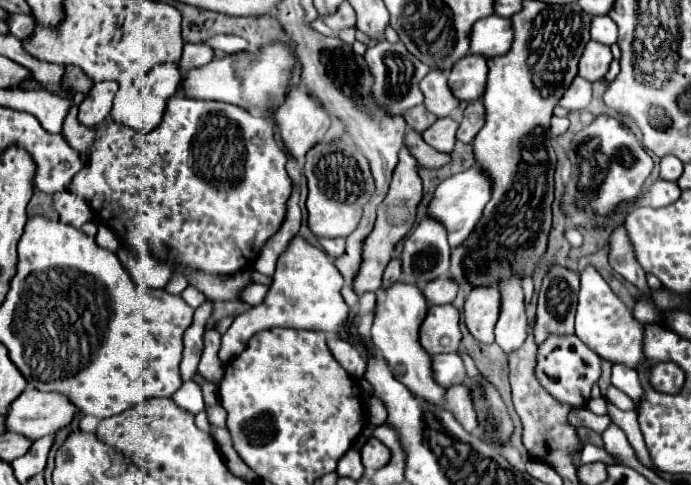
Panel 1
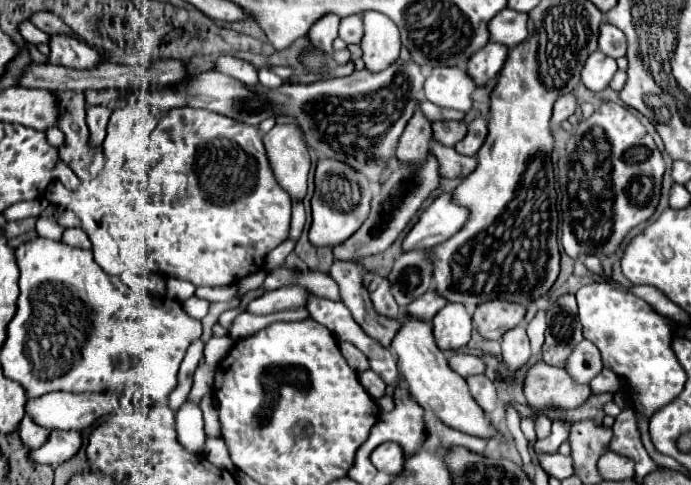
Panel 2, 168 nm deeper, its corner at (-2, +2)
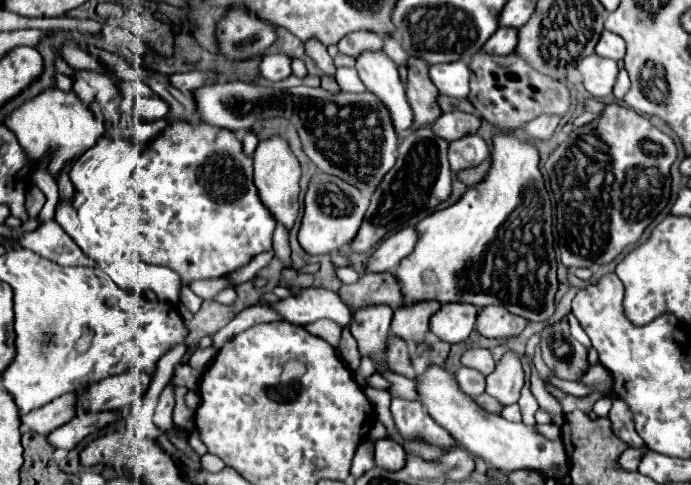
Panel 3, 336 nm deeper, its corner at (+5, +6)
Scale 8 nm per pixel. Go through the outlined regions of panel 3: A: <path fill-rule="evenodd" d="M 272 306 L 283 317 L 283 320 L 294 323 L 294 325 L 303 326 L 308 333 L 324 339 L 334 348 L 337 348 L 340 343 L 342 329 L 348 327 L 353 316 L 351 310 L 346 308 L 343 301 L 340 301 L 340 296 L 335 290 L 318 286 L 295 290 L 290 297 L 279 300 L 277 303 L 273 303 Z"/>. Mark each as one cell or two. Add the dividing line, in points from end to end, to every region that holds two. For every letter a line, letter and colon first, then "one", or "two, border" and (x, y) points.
A: two, border (303, 326), (320, 318), (328, 318), (342, 328)

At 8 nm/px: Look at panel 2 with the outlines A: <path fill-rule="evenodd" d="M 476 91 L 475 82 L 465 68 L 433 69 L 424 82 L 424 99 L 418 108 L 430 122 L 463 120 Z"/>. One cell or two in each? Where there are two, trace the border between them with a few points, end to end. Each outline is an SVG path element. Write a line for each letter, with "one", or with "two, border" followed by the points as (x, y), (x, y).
A: two, border (424, 99), (430, 100), (438, 106), (461, 110), (465, 113)

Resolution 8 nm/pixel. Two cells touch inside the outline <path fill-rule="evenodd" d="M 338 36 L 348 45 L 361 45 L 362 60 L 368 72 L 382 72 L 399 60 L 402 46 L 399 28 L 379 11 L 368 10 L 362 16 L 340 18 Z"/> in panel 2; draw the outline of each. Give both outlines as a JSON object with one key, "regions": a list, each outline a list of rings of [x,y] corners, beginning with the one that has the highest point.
{"regions":[[[[379,11],[362,12],[364,35],[361,40],[362,60],[368,72],[382,72],[399,60],[402,46],[399,28]]],[[[352,14],[351,16],[340,18],[338,36],[345,41],[347,46],[353,43],[361,44],[363,35],[362,16]]]]}

